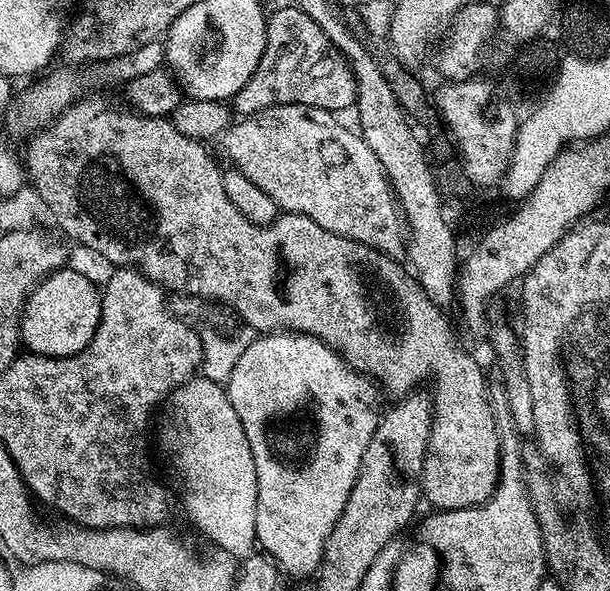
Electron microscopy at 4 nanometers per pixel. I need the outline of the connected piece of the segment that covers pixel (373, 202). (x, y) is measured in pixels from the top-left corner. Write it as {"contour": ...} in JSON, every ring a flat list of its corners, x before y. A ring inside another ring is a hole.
{"contour":[[281,105,280,107,270,107,264,111,259,111,255,115,249,115,240,118,238,121,232,122,231,126,223,132,221,136,221,144,223,143,223,155,228,159,230,166,234,170,245,173,245,177,249,177,255,185,265,189,265,193,269,193,269,197,273,197,275,204,287,213,298,213,309,217,313,221,317,221,317,225,321,225,321,229,329,229,338,235,349,237,358,243,364,243,370,247,378,247,381,251,388,253,394,252,394,247,402,248,405,243,405,220,399,210,399,200,395,198,394,191,391,190,391,182,387,180,385,169,381,165,381,161,377,161,377,153,373,153,373,149,369,149,369,145,365,142,358,130,346,127,345,124,339,123,340,116,333,111,326,111,320,107,310,107,309,105]]}

